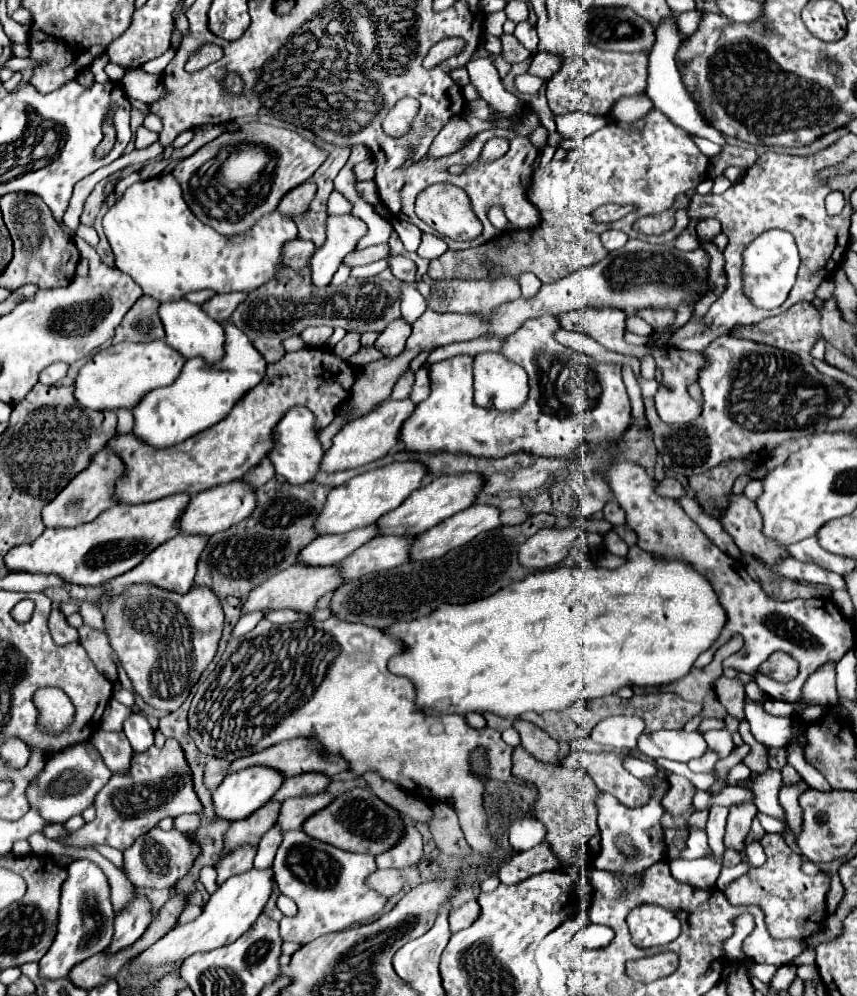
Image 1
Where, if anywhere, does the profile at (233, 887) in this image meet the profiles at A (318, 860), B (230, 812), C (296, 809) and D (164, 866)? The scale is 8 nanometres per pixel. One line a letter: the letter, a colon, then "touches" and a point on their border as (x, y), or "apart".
A: touches (273, 874)
B: apart
C: apart
D: apart

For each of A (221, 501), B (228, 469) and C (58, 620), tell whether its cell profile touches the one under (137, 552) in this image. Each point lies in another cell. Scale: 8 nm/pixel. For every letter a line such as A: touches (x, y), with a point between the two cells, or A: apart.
A: touches (182, 514)
B: touches (155, 500)
C: apart

